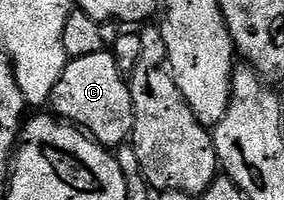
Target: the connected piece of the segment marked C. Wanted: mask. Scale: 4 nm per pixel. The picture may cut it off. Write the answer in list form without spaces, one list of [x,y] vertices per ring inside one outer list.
[[[96,52],[96,56],[80,56],[67,61],[56,88],[52,88],[48,106],[57,117],[86,131],[101,146],[117,148],[133,135],[134,105],[127,75],[122,75],[113,53]]]

